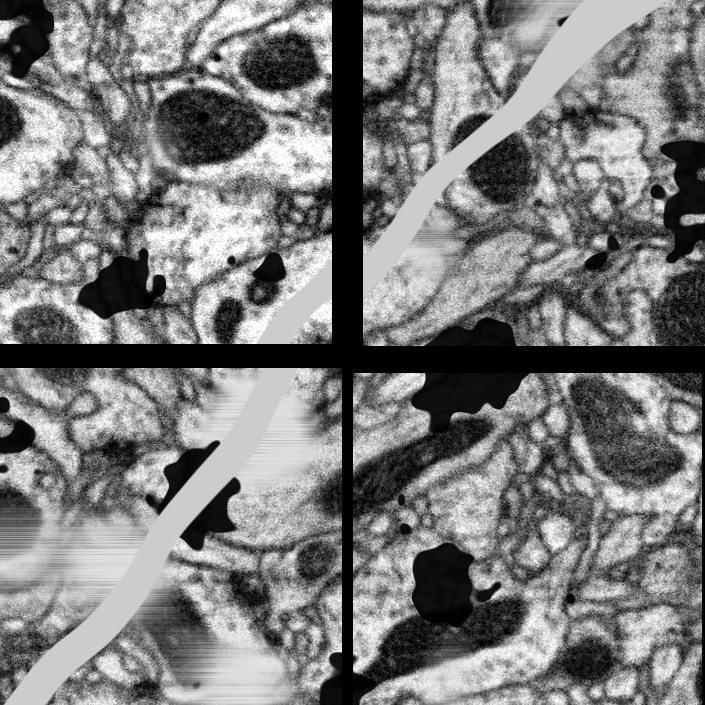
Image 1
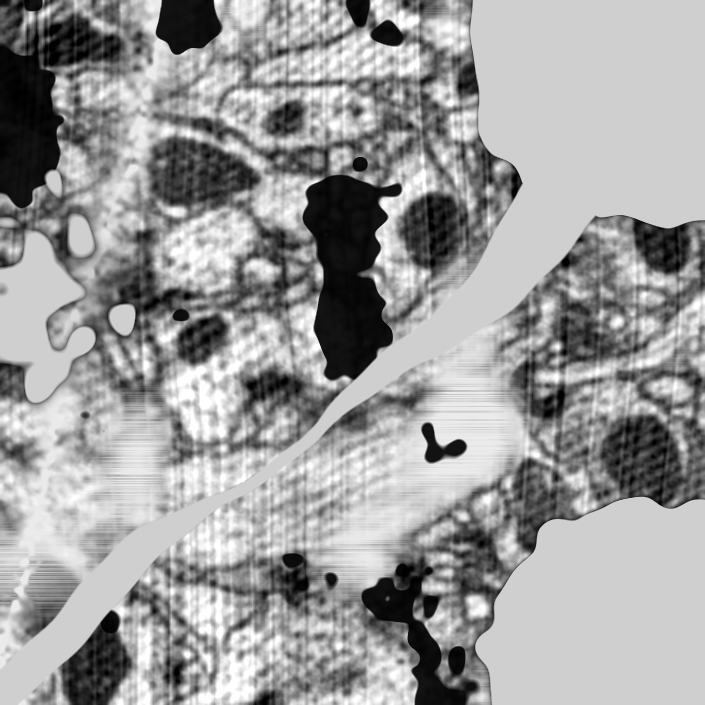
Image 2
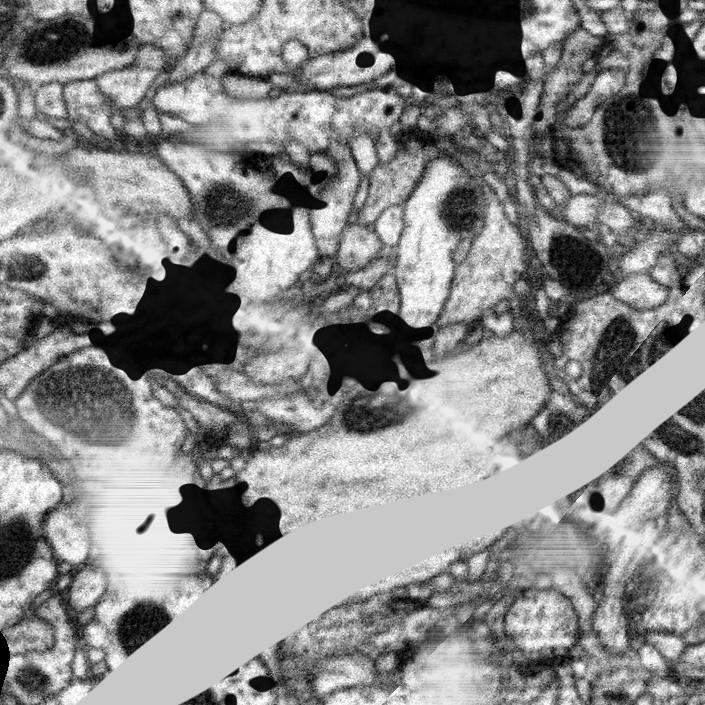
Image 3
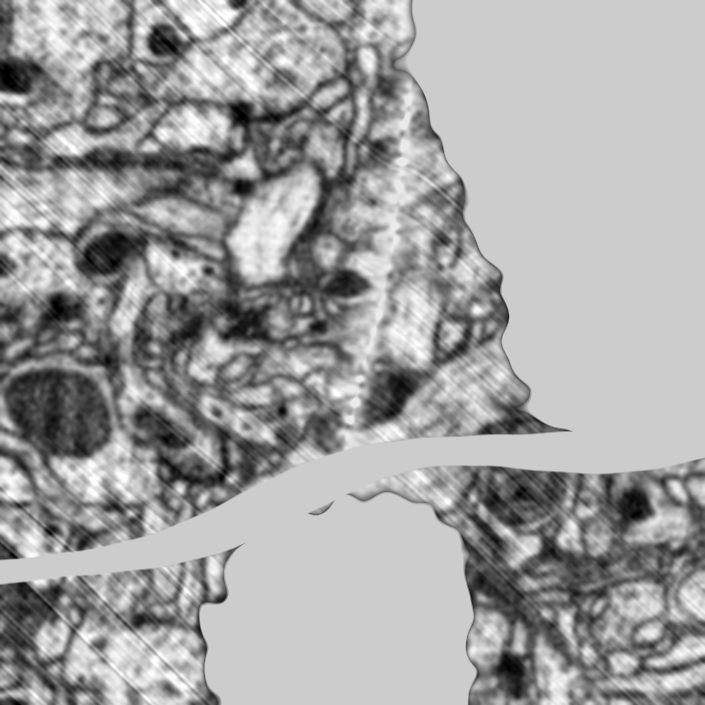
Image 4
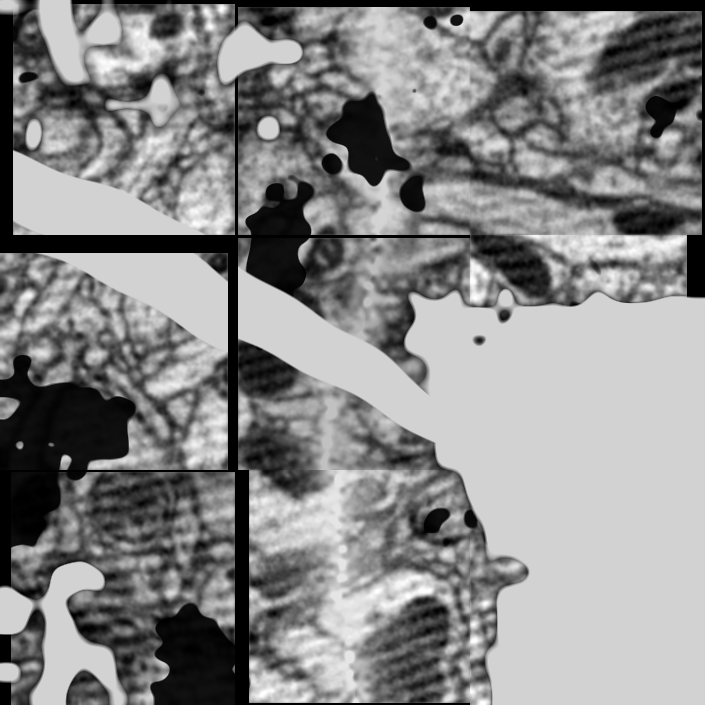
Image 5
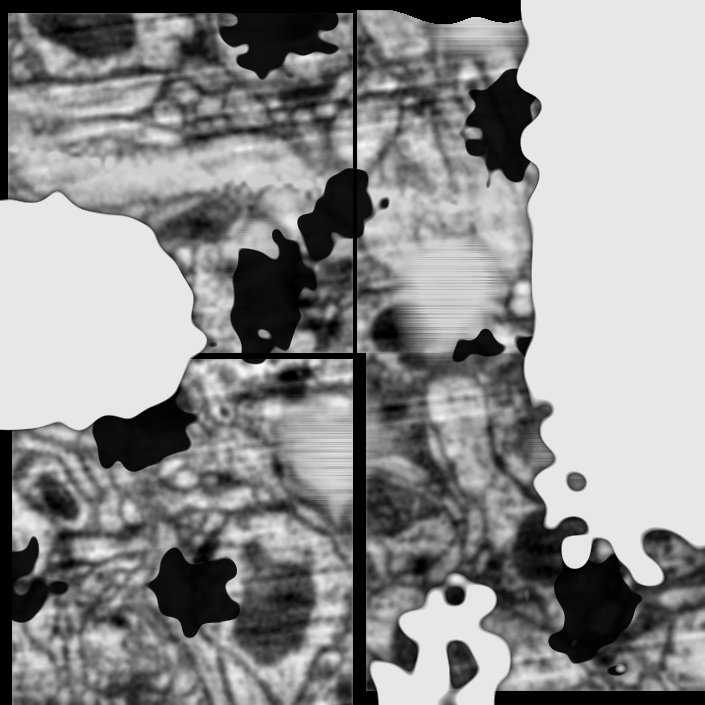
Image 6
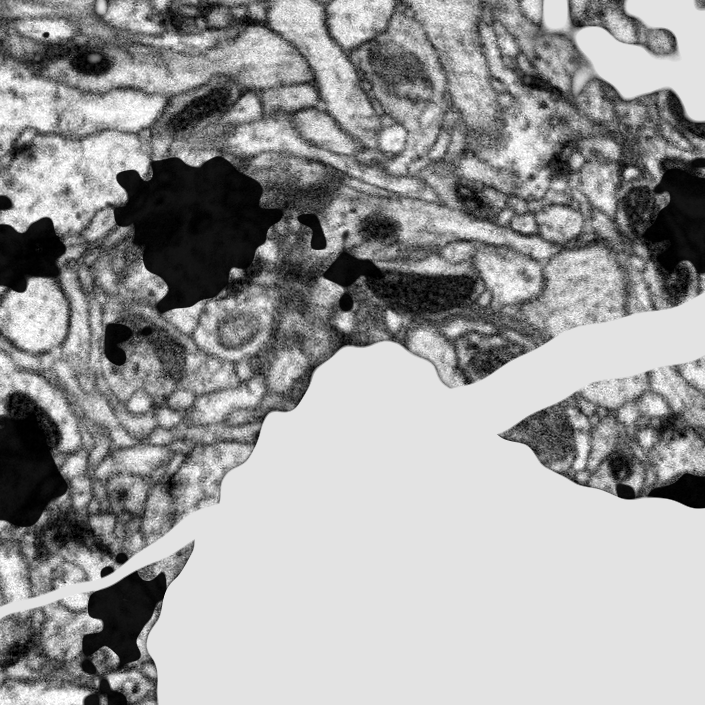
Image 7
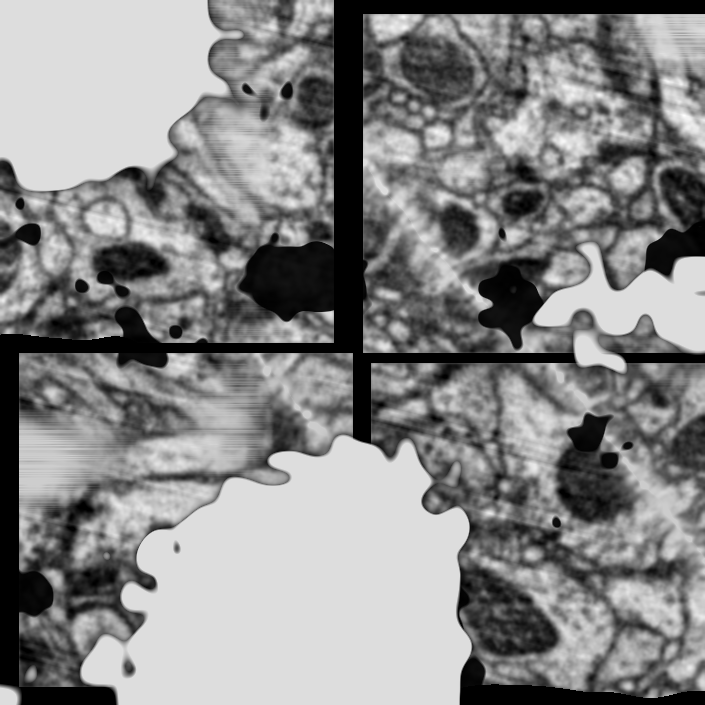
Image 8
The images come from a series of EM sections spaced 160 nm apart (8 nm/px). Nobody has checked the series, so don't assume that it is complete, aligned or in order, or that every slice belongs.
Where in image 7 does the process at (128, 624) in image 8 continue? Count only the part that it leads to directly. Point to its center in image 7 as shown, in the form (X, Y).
(36, 315)

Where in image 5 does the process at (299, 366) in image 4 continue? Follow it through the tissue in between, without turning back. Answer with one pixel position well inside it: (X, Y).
(303, 408)

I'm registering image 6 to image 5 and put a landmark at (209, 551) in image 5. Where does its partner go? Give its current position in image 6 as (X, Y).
(457, 490)

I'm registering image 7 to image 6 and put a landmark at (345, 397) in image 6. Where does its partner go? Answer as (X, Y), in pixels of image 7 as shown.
(306, 290)

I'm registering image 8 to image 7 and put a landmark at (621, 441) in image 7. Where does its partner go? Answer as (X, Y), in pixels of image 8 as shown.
(661, 369)

